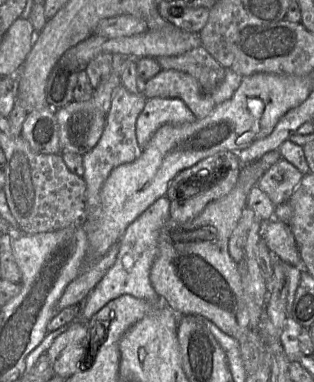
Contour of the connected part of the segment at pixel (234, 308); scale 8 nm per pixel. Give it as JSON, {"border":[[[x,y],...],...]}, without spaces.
{"border":[[[275,150],[267,152],[261,158],[254,160],[250,163],[247,163],[245,165],[242,165],[238,181],[235,187],[230,191],[230,193],[218,200],[210,202],[197,217],[186,222],[176,222],[173,219],[169,218],[159,233],[158,253],[150,271],[150,281],[153,288],[155,289],[157,294],[161,297],[162,303],[168,306],[173,312],[175,312],[179,316],[196,316],[196,317],[201,317],[203,319],[210,320],[216,326],[218,326],[218,328],[220,328],[224,333],[233,337],[238,342],[244,341],[246,334],[250,330],[252,330],[252,328],[250,326],[249,312],[248,312],[247,305],[244,298],[241,276],[240,276],[236,263],[234,262],[234,260],[232,259],[229,253],[229,239],[242,216],[242,212],[244,208],[247,206],[247,199],[248,199],[251,189],[254,186],[258,185],[260,179],[263,177],[263,175],[271,166],[273,166],[274,164],[278,163],[281,160],[282,157],[281,157],[280,152],[278,153],[274,151]]]}

